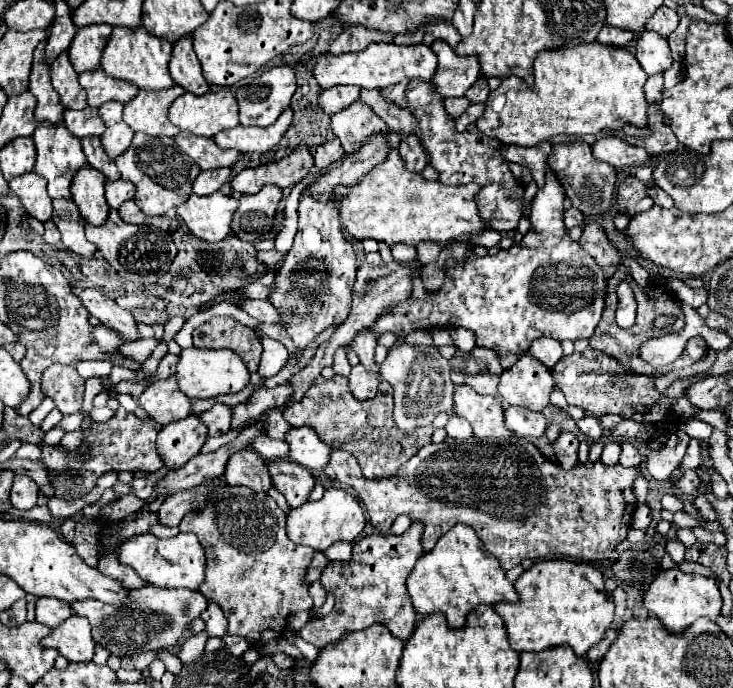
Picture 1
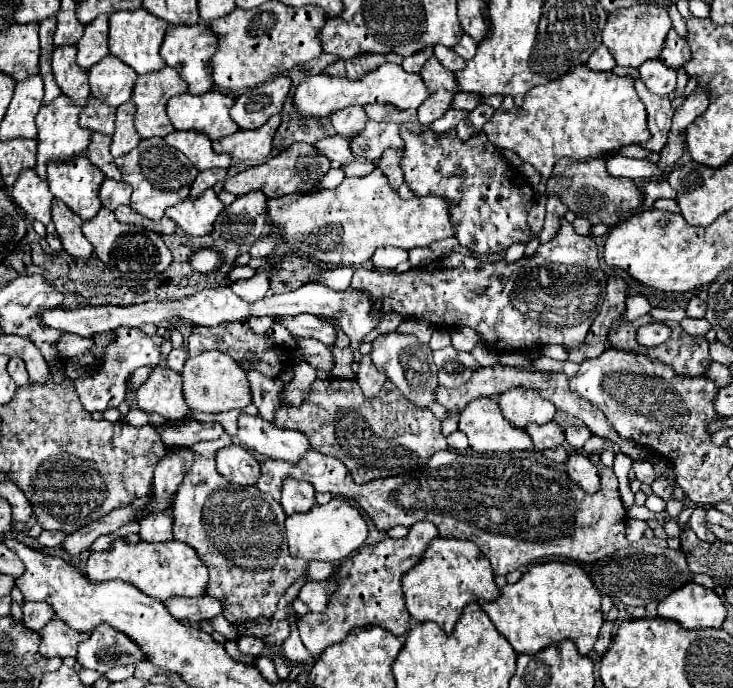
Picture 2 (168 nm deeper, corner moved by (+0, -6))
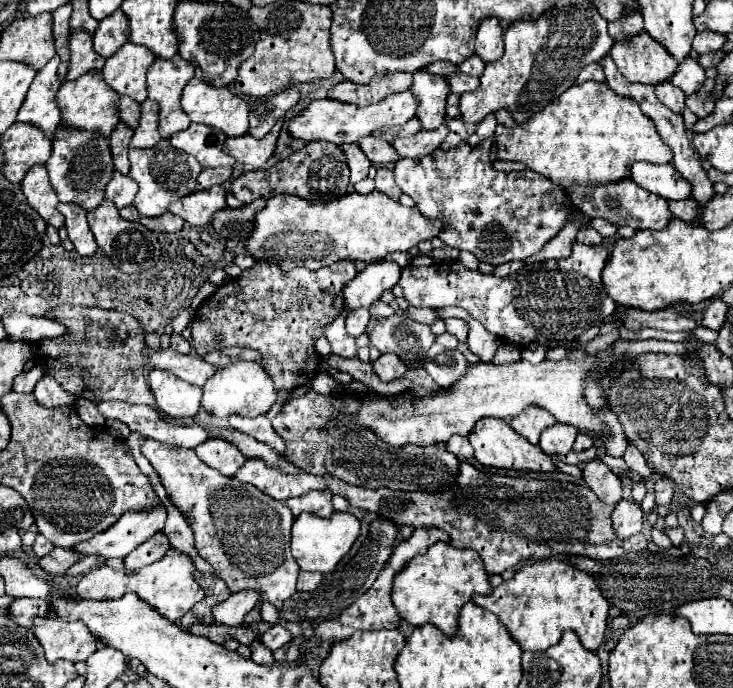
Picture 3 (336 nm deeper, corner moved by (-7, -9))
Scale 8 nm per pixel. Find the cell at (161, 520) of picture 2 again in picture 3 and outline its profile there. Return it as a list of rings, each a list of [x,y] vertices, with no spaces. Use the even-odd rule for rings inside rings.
[[[164,531],[156,533],[152,539],[144,541],[142,545],[138,545],[128,557],[126,557],[126,569],[140,569],[146,567],[158,559],[162,559],[170,549],[170,541],[164,535]]]

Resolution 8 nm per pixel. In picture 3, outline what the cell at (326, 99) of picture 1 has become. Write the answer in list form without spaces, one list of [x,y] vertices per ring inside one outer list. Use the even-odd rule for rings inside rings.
[[[374,135],[362,137],[362,139],[358,141],[358,145],[360,145],[360,149],[364,151],[364,155],[366,155],[372,163],[388,165],[388,163],[398,161],[398,155],[396,155],[396,151],[392,149],[392,145],[386,143],[386,141],[380,141],[380,139],[374,137]]]

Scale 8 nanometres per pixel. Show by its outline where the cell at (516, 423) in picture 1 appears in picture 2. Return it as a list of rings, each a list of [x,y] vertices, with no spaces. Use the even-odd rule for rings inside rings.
[[[549,422],[549,424],[543,424],[543,426],[537,426],[537,424],[531,424],[527,428],[527,434],[531,436],[533,444],[535,444],[535,450],[547,450],[547,448],[557,448],[565,442],[565,436],[563,436],[563,428],[557,426],[555,422]]]

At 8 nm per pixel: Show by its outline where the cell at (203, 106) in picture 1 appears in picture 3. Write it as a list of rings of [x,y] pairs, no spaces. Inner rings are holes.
[[[192,79],[184,91],[182,91],[182,97],[180,97],[180,105],[184,109],[184,113],[194,121],[194,123],[204,123],[204,125],[210,125],[210,127],[216,127],[220,131],[224,131],[226,137],[240,137],[248,131],[248,103],[232,93],[230,89],[214,89],[214,87],[208,87],[206,83],[202,83],[200,79]]]

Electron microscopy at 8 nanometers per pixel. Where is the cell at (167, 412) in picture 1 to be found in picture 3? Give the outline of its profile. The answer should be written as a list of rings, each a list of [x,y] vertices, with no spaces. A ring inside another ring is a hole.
[[[152,369],[148,373],[148,383],[162,413],[170,417],[196,417],[202,401],[200,387],[164,369]]]

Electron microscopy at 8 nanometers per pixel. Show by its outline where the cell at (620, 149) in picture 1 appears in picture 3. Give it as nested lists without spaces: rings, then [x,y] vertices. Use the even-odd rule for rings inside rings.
[[[634,163],[630,169],[630,179],[640,187],[658,193],[666,199],[686,199],[692,191],[690,183],[676,171],[672,163],[652,165],[652,163]]]

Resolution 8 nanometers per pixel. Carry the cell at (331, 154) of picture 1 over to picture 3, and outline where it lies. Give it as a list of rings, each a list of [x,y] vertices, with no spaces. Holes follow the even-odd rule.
[[[344,143],[340,145],[340,149],[344,151],[346,155],[346,161],[348,161],[348,167],[350,167],[350,183],[358,183],[362,179],[366,179],[368,175],[368,167],[370,167],[370,161],[368,157],[360,151],[360,147],[356,143]]]

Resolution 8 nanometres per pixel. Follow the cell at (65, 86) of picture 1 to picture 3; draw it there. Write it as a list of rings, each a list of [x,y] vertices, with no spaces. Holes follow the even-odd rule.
[[[76,29],[70,33],[70,65],[68,65],[68,79],[78,79],[86,73],[100,73],[104,59],[100,59],[92,51],[92,35],[84,29]]]

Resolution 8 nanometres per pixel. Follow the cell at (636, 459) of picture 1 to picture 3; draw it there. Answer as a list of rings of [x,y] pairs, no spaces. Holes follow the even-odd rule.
[[[668,477],[656,479],[656,483],[654,483],[654,493],[656,493],[656,503],[658,503],[658,505],[670,503],[672,493],[674,493],[672,487],[674,487],[674,483],[672,483]]]

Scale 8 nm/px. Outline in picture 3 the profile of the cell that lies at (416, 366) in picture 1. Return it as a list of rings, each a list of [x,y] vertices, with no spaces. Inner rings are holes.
[[[400,315],[370,321],[366,331],[370,333],[370,343],[380,353],[398,355],[408,369],[422,369],[428,349],[434,343],[434,333],[428,325]]]

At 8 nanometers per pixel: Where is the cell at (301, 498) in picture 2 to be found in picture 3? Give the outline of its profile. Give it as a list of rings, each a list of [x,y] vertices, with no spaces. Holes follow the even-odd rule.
[[[310,491],[302,497],[292,497],[286,501],[286,505],[290,507],[290,511],[294,513],[294,517],[298,517],[302,511],[314,513],[318,517],[328,517],[332,515],[332,503],[330,503],[332,495],[330,491]]]

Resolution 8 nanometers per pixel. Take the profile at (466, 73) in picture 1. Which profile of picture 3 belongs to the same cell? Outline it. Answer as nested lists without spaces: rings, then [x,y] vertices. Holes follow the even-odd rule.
[[[426,71],[414,73],[412,93],[418,99],[416,117],[424,129],[436,129],[446,121],[446,97],[450,93],[448,79]]]

